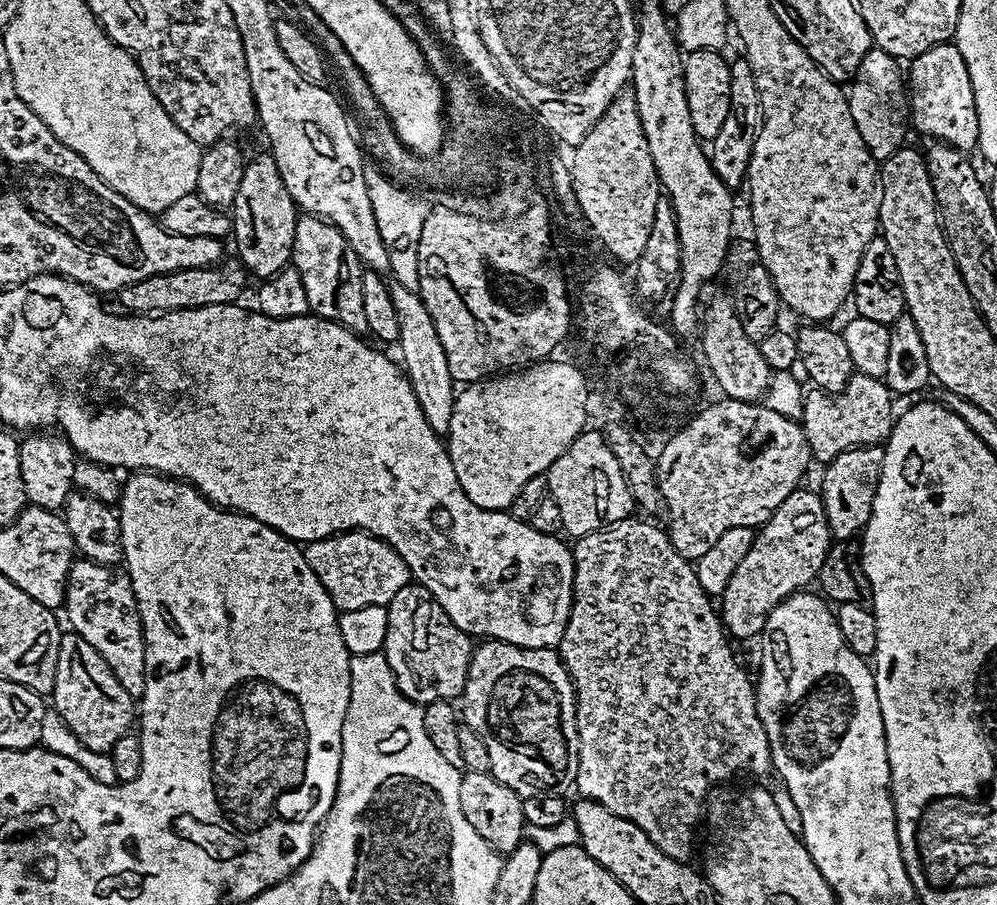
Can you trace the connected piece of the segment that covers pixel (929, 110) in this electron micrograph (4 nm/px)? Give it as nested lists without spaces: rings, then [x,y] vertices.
[[[955,43],[936,44],[911,61],[912,69],[906,72],[906,92],[912,95],[912,124],[924,136],[932,136],[933,141],[948,144],[961,150],[975,149],[978,144],[978,122],[976,106],[972,102],[972,76],[968,72],[962,54]]]

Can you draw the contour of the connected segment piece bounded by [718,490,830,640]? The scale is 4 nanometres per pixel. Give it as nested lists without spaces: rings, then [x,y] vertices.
[[[819,491],[790,493],[753,535],[750,550],[746,550],[746,556],[738,562],[738,568],[718,597],[718,615],[725,633],[740,640],[759,637],[770,610],[786,597],[807,589],[811,585],[808,583],[819,577],[829,547],[830,533]]]

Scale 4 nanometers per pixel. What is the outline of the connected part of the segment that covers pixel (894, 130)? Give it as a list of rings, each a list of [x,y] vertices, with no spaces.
[[[872,47],[863,56],[848,86],[848,109],[854,120],[855,128],[868,148],[873,159],[883,162],[886,157],[897,151],[903,143],[904,132],[898,124],[902,112],[898,108],[887,108],[893,96],[903,93],[902,72],[899,72],[897,59],[886,54],[878,47]]]

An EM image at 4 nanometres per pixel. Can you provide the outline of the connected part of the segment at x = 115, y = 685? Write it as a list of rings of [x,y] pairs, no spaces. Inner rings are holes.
[[[71,630],[65,631],[60,638],[50,700],[56,703],[53,704],[54,710],[64,719],[66,726],[74,730],[78,742],[90,746],[90,750],[95,752],[111,753],[114,742],[129,735],[131,728],[128,727],[134,724],[134,698],[122,690],[122,682],[114,678],[102,654],[98,654],[86,638]]]

